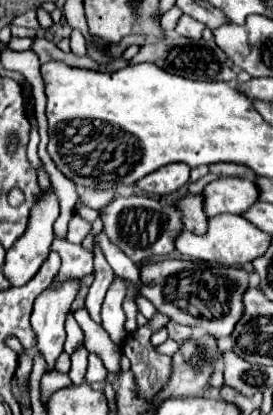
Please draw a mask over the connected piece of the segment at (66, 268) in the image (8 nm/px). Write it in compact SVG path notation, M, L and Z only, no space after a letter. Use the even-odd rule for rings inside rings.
M54 238L52 250L62 258L62 268L56 276L58 282L68 278L84 278L94 272L94 250L84 248L82 244L70 244L68 240Z

